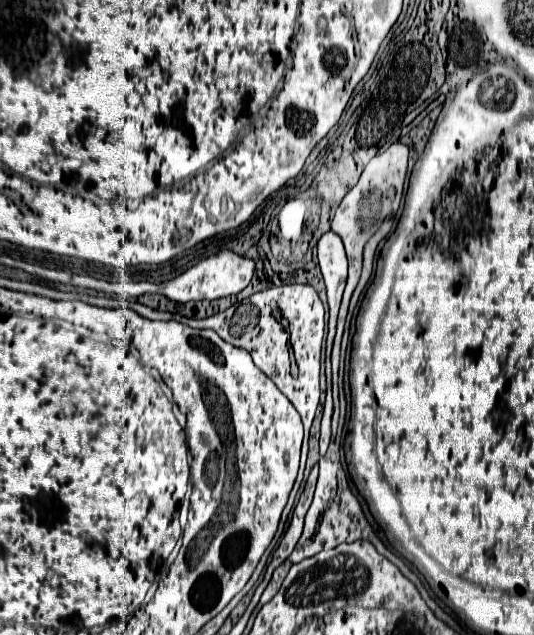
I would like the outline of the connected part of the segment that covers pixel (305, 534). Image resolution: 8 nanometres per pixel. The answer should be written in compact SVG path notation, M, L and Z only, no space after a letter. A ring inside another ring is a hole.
M332 441L330 447L328 447L328 451L326 451L326 455L320 458L318 462L319 474L316 489L311 506L305 516L300 541L298 541L294 553L274 571L268 587L264 589L264 593L260 597L260 605L268 603L278 593L278 589L280 589L280 585L282 585L288 569L294 563L298 563L302 559L308 559L308 557L316 555L318 551L322 551L322 549L332 549L332 547L336 547L336 545L340 545L344 541L352 543L356 539L362 539L362 531L368 527L368 521L366 521L366 517L364 517L364 513L360 509L358 499L350 491L348 474L340 462L339 453L340 447ZM362 519L364 519L364 525L362 525Z

